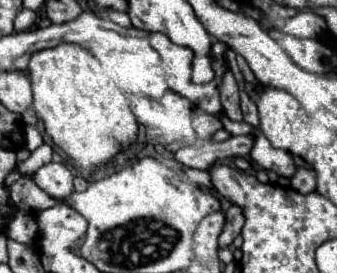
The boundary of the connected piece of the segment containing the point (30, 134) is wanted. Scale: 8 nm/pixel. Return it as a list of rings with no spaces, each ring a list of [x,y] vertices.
[[[25,127],[25,147],[27,147],[29,151],[33,151],[33,149],[37,149],[41,143],[43,143],[43,139],[41,139],[37,127]]]

